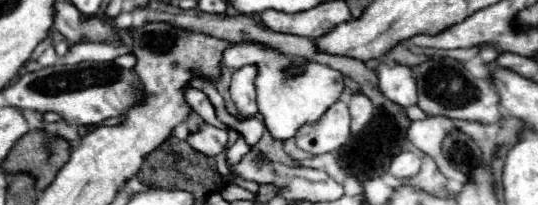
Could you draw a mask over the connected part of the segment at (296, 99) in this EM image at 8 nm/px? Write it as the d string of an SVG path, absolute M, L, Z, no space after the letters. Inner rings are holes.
M239 42L231 44L223 52L223 64L239 70L247 64L257 66L257 76L255 76L255 86L257 86L257 104L259 104L259 114L263 116L265 126L277 140L287 140L293 138L297 128L303 124L313 124L317 122L323 112L333 106L343 92L343 74L337 70L323 66L313 60L303 60L295 56L287 56L275 48L263 46L259 42ZM291 64L297 64L299 70L291 74Z

